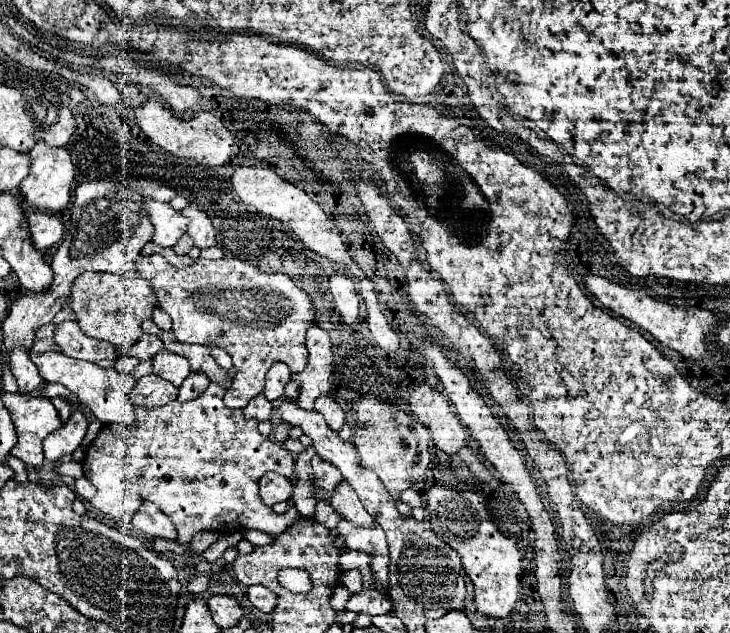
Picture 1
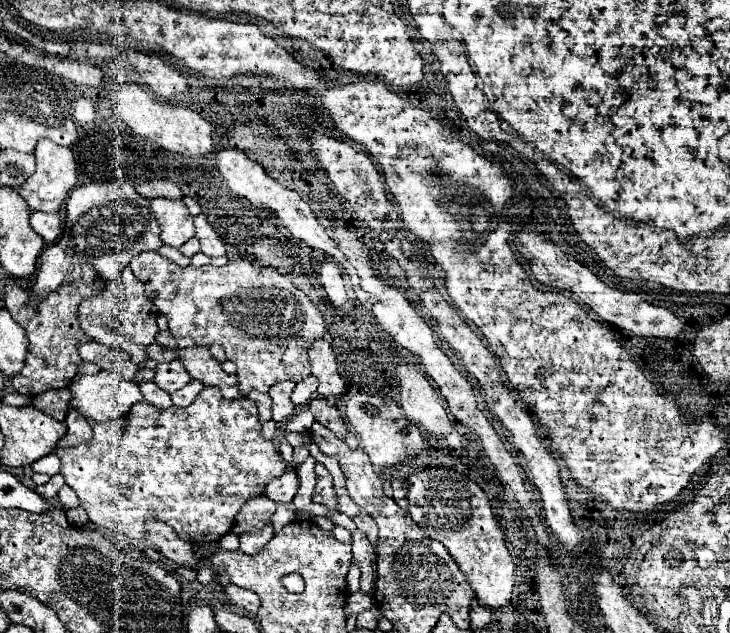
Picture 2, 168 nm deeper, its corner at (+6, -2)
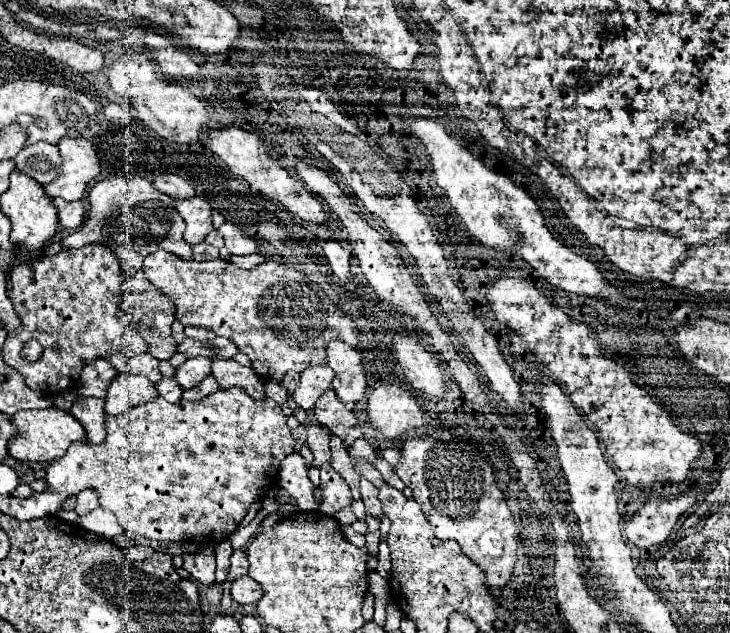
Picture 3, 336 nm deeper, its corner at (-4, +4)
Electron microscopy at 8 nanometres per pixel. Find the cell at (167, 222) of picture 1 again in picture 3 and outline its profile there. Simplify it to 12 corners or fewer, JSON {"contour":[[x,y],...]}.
{"contour":[[194,196],[176,200],[186,222],[184,240],[200,244],[212,230],[210,204]]}

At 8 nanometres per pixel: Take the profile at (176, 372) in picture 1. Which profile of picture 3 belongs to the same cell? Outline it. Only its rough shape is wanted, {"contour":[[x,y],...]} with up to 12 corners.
{"contour":[[188,358],[176,368],[176,382],[186,390],[210,374],[210,358]]}

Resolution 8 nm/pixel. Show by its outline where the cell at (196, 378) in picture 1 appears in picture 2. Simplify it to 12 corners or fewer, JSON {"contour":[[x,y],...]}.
{"contour":[[192,380],[172,394],[172,402],[186,408],[202,392],[204,384]]}

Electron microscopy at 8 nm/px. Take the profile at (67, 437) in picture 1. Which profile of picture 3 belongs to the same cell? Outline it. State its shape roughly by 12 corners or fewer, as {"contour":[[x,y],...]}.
{"contour":[[78,398],[70,408],[92,444],[106,438],[104,400]]}

